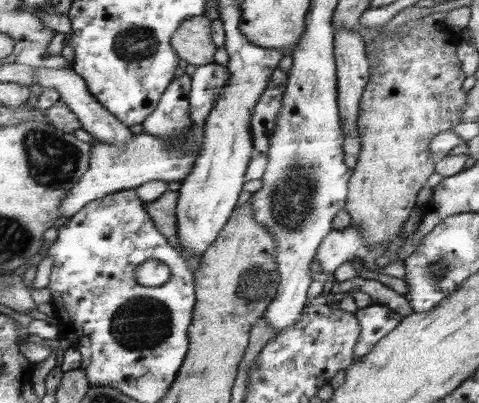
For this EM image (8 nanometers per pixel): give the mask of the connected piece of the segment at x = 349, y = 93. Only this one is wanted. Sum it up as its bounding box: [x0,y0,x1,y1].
[335,28,371,135]

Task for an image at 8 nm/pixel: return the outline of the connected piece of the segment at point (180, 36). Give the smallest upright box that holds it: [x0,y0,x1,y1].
[172,16,217,67]

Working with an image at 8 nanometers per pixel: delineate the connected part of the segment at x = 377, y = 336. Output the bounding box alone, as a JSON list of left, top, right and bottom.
[355,302,402,360]

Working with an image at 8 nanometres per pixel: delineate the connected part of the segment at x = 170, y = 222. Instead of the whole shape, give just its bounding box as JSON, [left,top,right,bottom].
[144,187,180,248]

